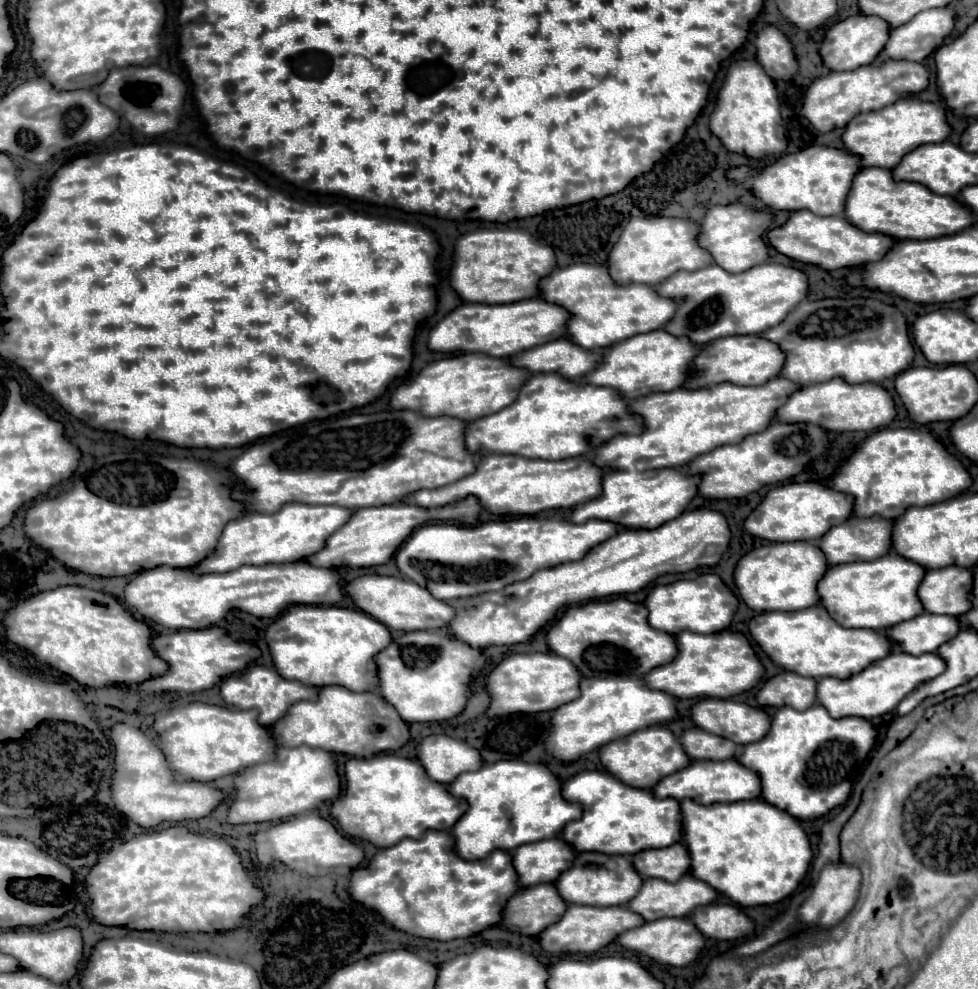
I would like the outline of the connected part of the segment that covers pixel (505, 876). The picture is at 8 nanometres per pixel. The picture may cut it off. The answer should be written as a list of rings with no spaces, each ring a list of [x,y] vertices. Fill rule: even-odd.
[[[426,832],[422,838],[402,840],[392,848],[378,850],[366,868],[358,868],[350,880],[350,894],[360,904],[372,908],[396,930],[432,940],[454,940],[478,934],[502,920],[502,910],[518,892],[518,876],[512,868],[512,854],[496,850],[482,860],[464,860],[454,850],[452,832]]]

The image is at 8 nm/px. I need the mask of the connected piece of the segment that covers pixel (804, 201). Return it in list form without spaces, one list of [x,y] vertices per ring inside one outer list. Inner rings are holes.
[[[808,146],[796,154],[786,154],[786,156],[778,158],[764,170],[752,170],[748,166],[742,166],[742,168],[732,168],[728,172],[728,176],[734,178],[736,182],[740,182],[742,186],[754,190],[756,196],[774,210],[790,210],[790,212],[810,210],[810,212],[816,212],[818,216],[840,216],[840,214],[844,214],[846,196],[848,196],[848,192],[852,188],[852,180],[860,172],[860,168],[862,168],[860,158],[848,150],[838,150],[838,148],[830,148],[830,146]]]

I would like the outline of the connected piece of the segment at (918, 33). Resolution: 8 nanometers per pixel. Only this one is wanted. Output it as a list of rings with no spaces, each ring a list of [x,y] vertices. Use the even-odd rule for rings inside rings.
[[[930,8],[916,14],[910,22],[892,28],[882,58],[922,62],[950,36],[954,20],[956,14],[950,8]]]

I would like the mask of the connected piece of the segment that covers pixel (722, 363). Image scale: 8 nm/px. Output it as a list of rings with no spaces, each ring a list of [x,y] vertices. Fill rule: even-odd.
[[[760,334],[726,336],[702,348],[700,356],[694,360],[694,376],[686,382],[686,388],[696,388],[696,384],[716,384],[716,380],[732,380],[732,384],[764,384],[780,374],[784,362],[786,354],[782,348]]]

